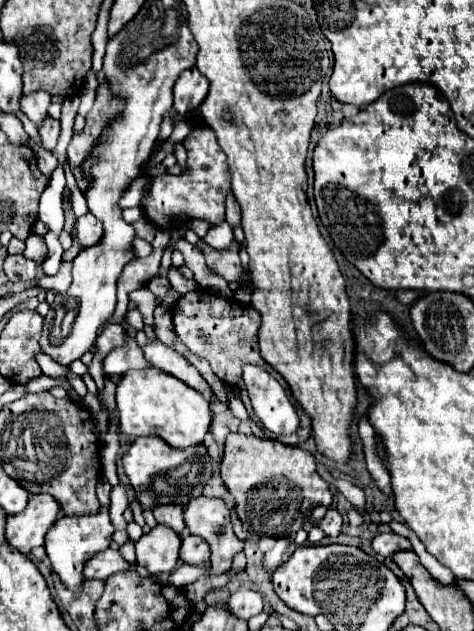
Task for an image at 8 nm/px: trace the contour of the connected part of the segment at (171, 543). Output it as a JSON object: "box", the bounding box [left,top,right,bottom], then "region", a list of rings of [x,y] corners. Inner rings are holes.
{"box":[136,525,182,575],"region":[[[156,525],[136,541],[136,561],[152,575],[172,573],[178,563],[180,545],[182,539],[176,531],[170,531],[170,527]]]}

